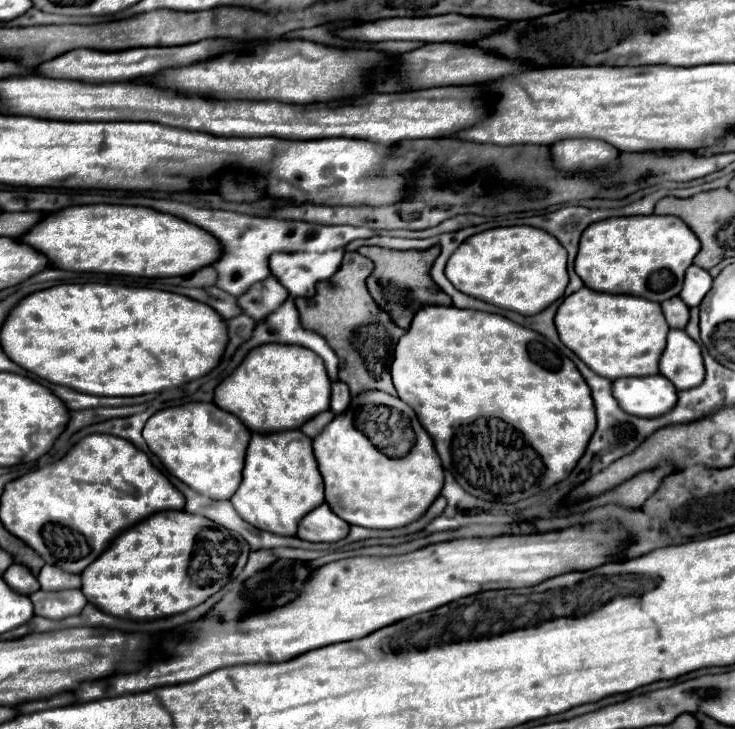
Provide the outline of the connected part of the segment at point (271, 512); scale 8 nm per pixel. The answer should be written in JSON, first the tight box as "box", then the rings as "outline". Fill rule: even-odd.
{"box":[231,432,323,536],"outline":[[[273,432],[273,436],[253,434],[245,454],[243,480],[231,496],[237,514],[249,524],[281,536],[295,536],[299,520],[317,504],[323,504],[323,480],[317,470],[311,440],[301,432]]]}

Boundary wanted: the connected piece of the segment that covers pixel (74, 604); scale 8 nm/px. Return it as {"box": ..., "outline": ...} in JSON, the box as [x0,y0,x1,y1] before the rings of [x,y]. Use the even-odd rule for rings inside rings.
{"box":[31,590,87,620],"outline":[[[37,590],[31,596],[37,616],[45,616],[51,620],[61,620],[67,616],[75,616],[87,604],[81,590],[61,590],[61,592],[45,592]]]}

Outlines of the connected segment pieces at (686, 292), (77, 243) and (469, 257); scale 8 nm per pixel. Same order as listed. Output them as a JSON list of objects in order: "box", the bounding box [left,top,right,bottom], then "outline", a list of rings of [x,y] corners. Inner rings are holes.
[{"box":[681,264,713,308],"outline":[[[695,264],[687,268],[685,272],[685,282],[683,282],[683,290],[681,290],[681,300],[685,300],[685,304],[689,304],[689,308],[699,306],[699,302],[703,300],[703,296],[711,290],[711,282],[713,278],[709,276],[707,270],[697,268]]]},{"box":[21,204,219,278],"outline":[[[115,204],[67,206],[53,212],[45,224],[37,224],[21,242],[37,248],[43,256],[49,256],[53,268],[143,278],[189,276],[195,270],[209,266],[219,254],[217,240],[185,220],[161,214],[153,208]]]},{"box":[445,226,567,314],"outline":[[[533,226],[491,228],[469,236],[445,266],[453,286],[473,298],[519,314],[537,314],[559,300],[567,288],[567,250],[555,236]]]}]

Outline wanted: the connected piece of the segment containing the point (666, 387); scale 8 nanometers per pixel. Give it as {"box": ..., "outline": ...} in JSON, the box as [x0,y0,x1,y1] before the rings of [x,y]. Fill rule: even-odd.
{"box":[611,374,677,418],"outline":[[[661,374],[643,378],[617,378],[613,380],[611,390],[613,398],[625,412],[641,418],[661,416],[677,402],[677,390]]]}

